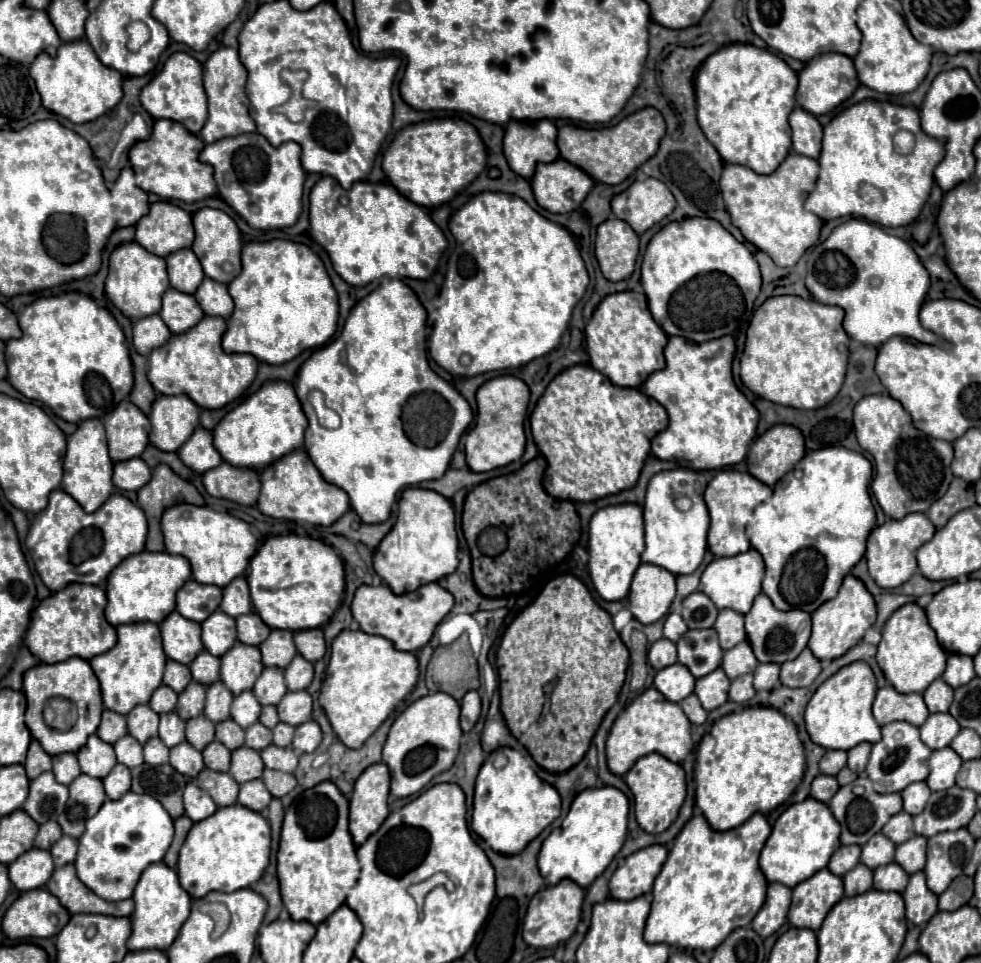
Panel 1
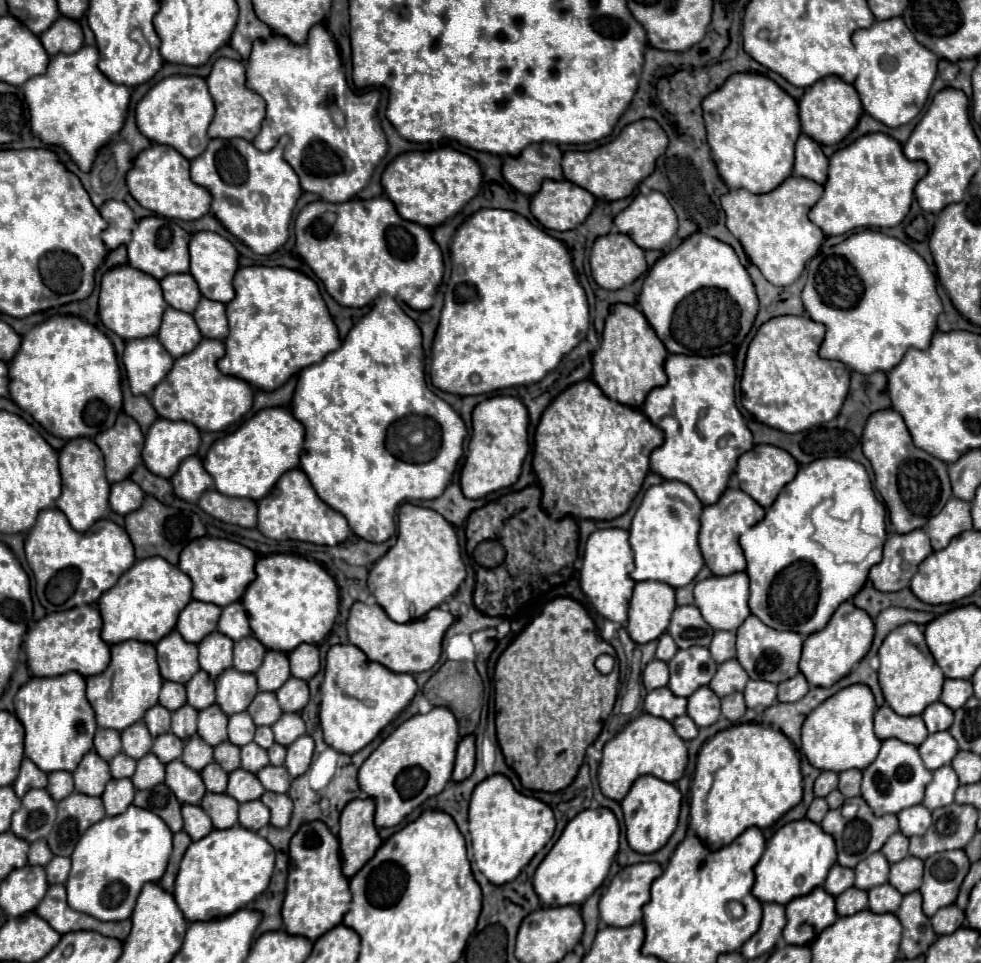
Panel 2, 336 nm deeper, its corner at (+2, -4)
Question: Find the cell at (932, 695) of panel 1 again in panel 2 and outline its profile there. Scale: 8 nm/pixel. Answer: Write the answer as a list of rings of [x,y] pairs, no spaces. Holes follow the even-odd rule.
[[[934,702],[934,704],[930,704],[930,708],[926,708],[922,712],[922,720],[930,734],[942,732],[942,730],[948,730],[952,725],[954,711],[946,708],[946,704],[942,704],[942,702]]]

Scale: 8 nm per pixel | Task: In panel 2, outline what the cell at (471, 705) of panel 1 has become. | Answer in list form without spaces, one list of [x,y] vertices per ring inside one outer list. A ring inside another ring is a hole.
[[[466,736],[458,744],[458,756],[456,756],[456,766],[454,766],[454,776],[452,776],[454,782],[462,782],[472,774],[474,758],[476,758],[474,736]]]

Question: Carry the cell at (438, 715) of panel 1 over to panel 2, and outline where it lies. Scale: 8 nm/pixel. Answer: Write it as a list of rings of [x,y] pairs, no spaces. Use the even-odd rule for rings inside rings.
[[[432,708],[428,714],[416,714],[400,724],[360,766],[358,784],[376,800],[374,824],[378,828],[398,826],[422,802],[444,790],[454,770],[458,746],[458,724],[448,708]]]

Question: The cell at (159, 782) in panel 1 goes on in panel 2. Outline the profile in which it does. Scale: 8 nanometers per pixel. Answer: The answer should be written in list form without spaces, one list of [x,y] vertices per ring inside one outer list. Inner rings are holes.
[[[158,784],[158,788],[150,788],[146,792],[136,792],[134,806],[158,814],[172,832],[182,830],[182,816],[180,816],[182,804],[178,804],[176,796],[170,792],[170,788],[166,788],[166,784]]]

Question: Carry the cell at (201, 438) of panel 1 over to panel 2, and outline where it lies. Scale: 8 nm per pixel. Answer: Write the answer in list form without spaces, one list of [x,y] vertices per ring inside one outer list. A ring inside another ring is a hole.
[[[190,456],[180,464],[178,472],[170,478],[170,484],[174,488],[174,494],[180,500],[192,502],[192,504],[196,504],[198,498],[214,486],[214,482],[210,480],[210,474],[202,468],[200,458],[196,456]]]

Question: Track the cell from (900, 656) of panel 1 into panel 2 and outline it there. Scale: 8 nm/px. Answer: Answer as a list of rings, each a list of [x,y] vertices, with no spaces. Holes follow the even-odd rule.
[[[902,624],[894,628],[882,642],[880,646],[880,670],[878,670],[878,680],[884,692],[886,702],[890,708],[900,714],[900,716],[918,716],[926,710],[926,706],[938,702],[942,684],[944,684],[944,674],[936,666],[926,642],[924,642],[924,632],[918,624]]]

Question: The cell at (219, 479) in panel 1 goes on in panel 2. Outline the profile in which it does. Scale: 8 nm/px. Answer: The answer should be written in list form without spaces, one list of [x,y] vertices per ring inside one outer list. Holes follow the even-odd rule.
[[[210,490],[202,494],[198,506],[220,522],[236,524],[242,528],[256,528],[256,502],[254,500],[230,498],[230,496],[222,496],[218,490]]]

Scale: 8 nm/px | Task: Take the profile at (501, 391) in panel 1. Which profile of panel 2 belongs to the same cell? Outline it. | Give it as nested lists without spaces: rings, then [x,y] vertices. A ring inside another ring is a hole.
[[[494,396],[488,398],[484,402],[480,402],[474,412],[472,412],[472,438],[468,442],[468,452],[466,452],[466,460],[462,466],[462,474],[460,474],[460,486],[466,498],[470,500],[478,500],[484,498],[500,488],[508,488],[512,486],[522,471],[522,464],[526,455],[530,451],[528,442],[528,410],[526,406],[514,398],[514,396]]]

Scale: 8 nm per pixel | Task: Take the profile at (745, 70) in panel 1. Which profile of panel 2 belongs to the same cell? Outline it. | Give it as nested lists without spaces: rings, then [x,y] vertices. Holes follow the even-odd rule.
[[[734,74],[724,86],[712,92],[704,102],[704,122],[708,130],[708,144],[712,150],[712,158],[720,172],[724,184],[734,188],[744,188],[752,194],[766,194],[778,188],[794,168],[794,144],[800,136],[800,120],[798,120],[798,104],[792,96],[788,96],[776,82],[762,74]]]

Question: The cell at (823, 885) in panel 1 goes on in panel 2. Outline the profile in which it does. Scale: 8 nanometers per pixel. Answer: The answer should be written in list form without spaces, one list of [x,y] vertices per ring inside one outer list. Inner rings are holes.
[[[816,888],[810,896],[800,896],[786,904],[786,916],[788,924],[784,928],[784,940],[794,946],[812,944],[818,932],[834,924],[838,918],[834,896],[830,896],[824,888]]]

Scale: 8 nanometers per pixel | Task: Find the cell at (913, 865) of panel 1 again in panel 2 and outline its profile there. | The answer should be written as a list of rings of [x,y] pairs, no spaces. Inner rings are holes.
[[[908,856],[906,860],[900,860],[898,864],[890,866],[890,884],[900,894],[910,894],[920,888],[922,884],[922,860],[914,860],[914,856]]]

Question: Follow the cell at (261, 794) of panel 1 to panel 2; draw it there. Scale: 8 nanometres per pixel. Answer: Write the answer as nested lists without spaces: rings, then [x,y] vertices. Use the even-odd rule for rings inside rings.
[[[252,800],[252,802],[240,804],[240,820],[238,822],[248,830],[258,832],[260,828],[268,826],[270,810],[260,800]]]

